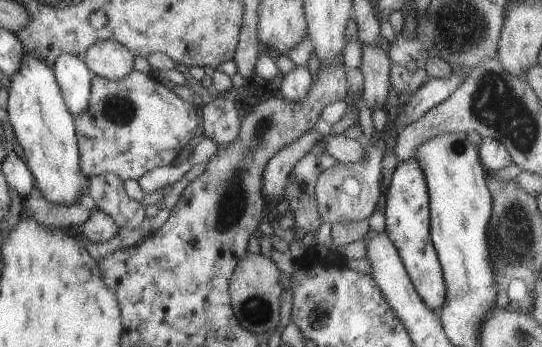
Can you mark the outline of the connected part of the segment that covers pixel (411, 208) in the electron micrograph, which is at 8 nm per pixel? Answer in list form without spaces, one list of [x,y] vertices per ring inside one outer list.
[[[416,156],[400,161],[395,169],[392,184],[385,191],[382,202],[387,225],[385,234],[394,244],[420,299],[438,312],[446,288],[439,257],[431,240],[431,209],[425,173]]]

